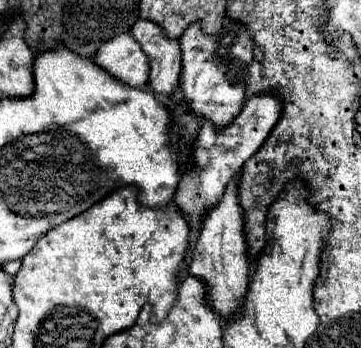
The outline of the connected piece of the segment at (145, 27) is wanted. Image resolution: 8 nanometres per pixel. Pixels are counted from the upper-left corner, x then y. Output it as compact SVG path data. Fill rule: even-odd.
M139 19L131 35L141 45L143 53L149 57L149 87L157 95L173 97L179 89L179 75L181 75L181 51L177 41L169 41L161 35L163 31L157 29L155 23Z

